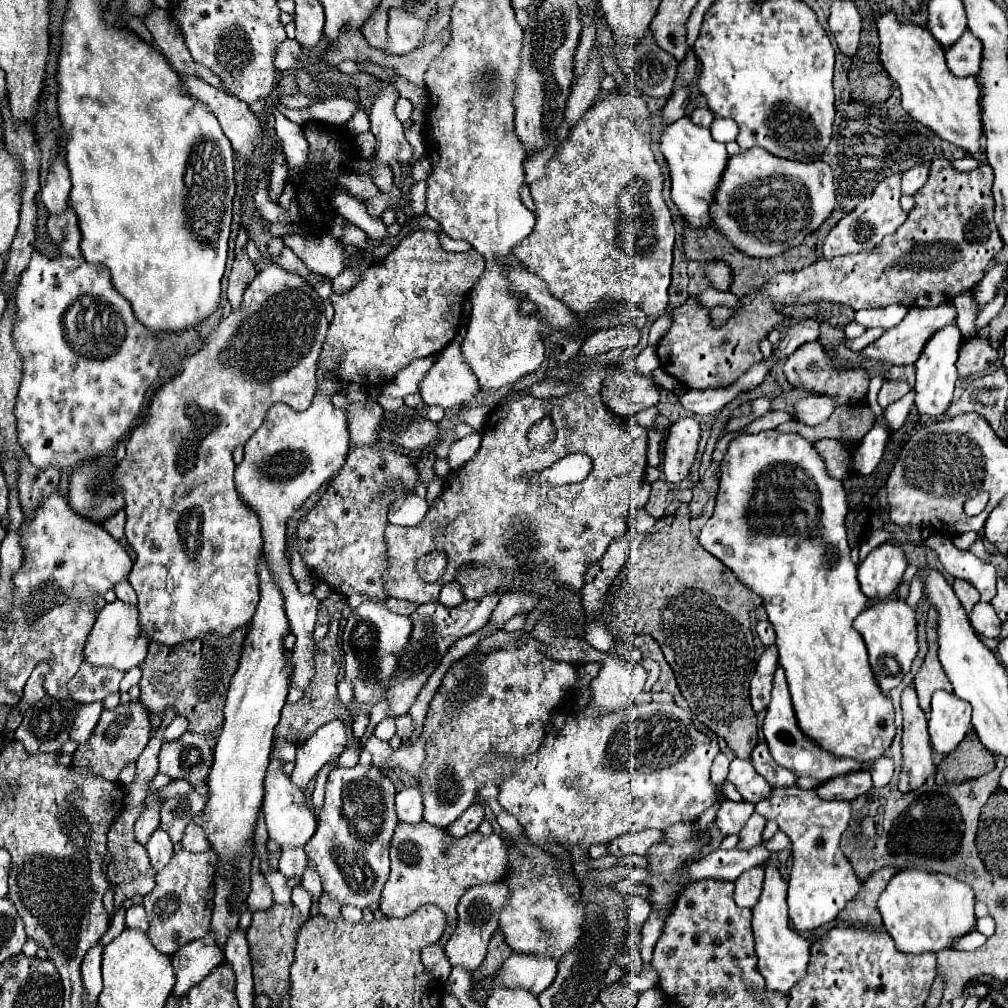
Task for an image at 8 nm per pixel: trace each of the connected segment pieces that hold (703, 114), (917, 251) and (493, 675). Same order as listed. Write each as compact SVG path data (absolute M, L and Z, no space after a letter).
M694 109L692 117L690 117L696 125L700 127L710 127L712 121L714 121L714 113L710 109Z
M940 157L940 159L934 159L932 165L930 165L930 173L928 173L928 181L914 193L914 209L908 213L908 219L898 227L898 231L894 235L888 235L882 239L882 243L878 247L874 247L872 251L868 253L858 253L858 255L846 255L846 257L836 257L832 261L816 261L812 263L810 267L804 267L796 273L778 273L776 277L772 277L760 291L756 291L754 295L744 295L740 297L740 307L732 309L732 315L724 321L724 325L716 327L712 325L712 315L710 315L710 309L708 307L700 307L698 303L698 297L696 295L690 295L686 303L682 303L680 307L672 309L672 325L670 329L666 331L666 335L660 339L658 347L656 347L656 353L658 353L658 359L662 363L662 369L670 375L674 375L682 387L686 389L724 389L724 387L730 387L732 383L736 383L750 367L754 367L756 363L762 361L762 353L760 353L760 341L762 339L768 339L768 335L774 331L774 329L782 329L788 321L788 315L784 313L786 307L802 307L802 305L808 305L808 303L814 303L814 301L832 301L832 303L840 303L840 305L848 305L852 307L854 311L858 309L882 309L882 307L888 307L888 305L906 305L906 307L942 307L942 305L950 305L954 303L954 299L966 291L970 291L982 277L984 277L984 271L988 269L990 261L996 257L996 253L1002 249L1002 239L1000 239L1000 233L996 231L996 225L994 225L994 203L992 203L992 167L982 163L980 167L972 169L972 171L958 171L948 159Z
M522 639L518 643L508 643L508 647L494 653L466 655L458 659L444 675L440 689L432 699L430 715L426 719L424 737L428 755L420 781L420 789L424 795L424 821L438 829L446 829L474 803L478 789L484 783L500 783L502 769L494 765L482 765L480 757L506 755L510 759L516 759L534 753L546 735L544 725L552 719L552 709L560 705L560 701L574 697L574 683L576 665L550 661L546 655L542 655L540 643L536 639Z

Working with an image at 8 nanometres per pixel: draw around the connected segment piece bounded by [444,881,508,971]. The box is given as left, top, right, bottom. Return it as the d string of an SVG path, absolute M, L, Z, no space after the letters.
M504 881L476 885L462 895L458 903L458 927L448 939L448 943L444 945L446 957L454 967L458 965L458 967L474 971L484 961L486 945L498 927L498 911L506 903L506 899L508 899L508 887Z

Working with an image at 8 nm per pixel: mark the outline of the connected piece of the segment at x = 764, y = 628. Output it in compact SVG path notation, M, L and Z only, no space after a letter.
M768 619L758 621L756 631L758 631L758 637L760 637L760 641L762 641L764 645L772 645L772 641L774 641L774 631L772 631L772 625L768 623Z

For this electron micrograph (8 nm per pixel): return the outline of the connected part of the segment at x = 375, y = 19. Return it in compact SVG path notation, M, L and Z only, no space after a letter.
M376 7L376 11L370 15L370 19L362 27L362 35L374 49L384 47L386 39L386 23L388 23L388 11L384 7Z

